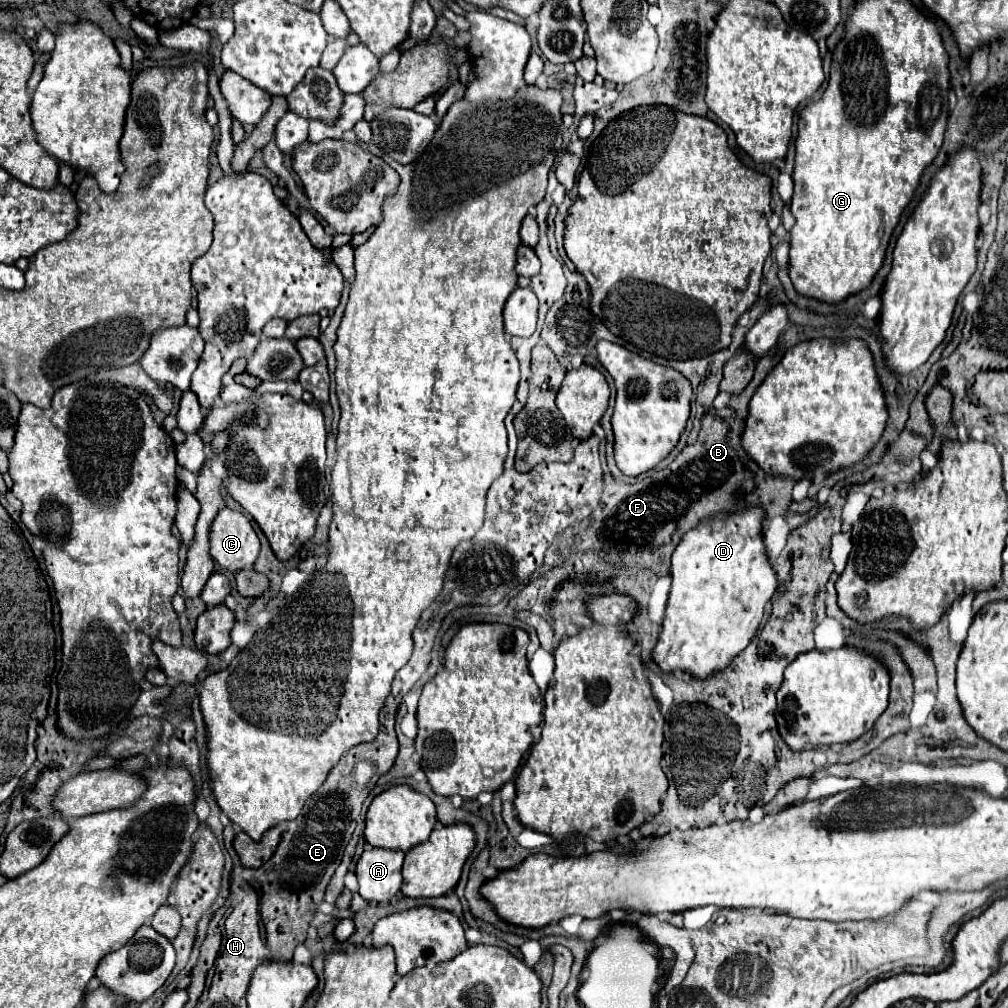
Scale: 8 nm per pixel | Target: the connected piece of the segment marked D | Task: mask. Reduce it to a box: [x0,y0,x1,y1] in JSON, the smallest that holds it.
[654,507,778,679]

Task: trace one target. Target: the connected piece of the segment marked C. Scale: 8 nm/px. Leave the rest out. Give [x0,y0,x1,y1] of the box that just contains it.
[208,507,260,571]

